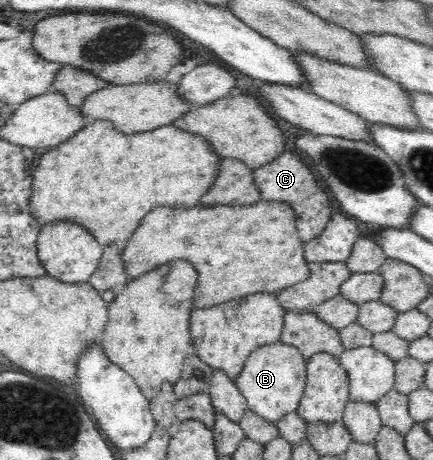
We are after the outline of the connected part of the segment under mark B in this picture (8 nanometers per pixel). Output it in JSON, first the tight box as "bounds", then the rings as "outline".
{"bounds":[235,341,307,422],"outline":[[[280,341],[266,344],[248,356],[235,384],[246,398],[250,410],[268,421],[277,422],[287,413],[296,411],[299,406],[307,381],[306,363],[296,346]]]}

